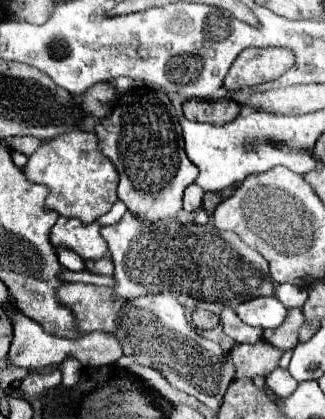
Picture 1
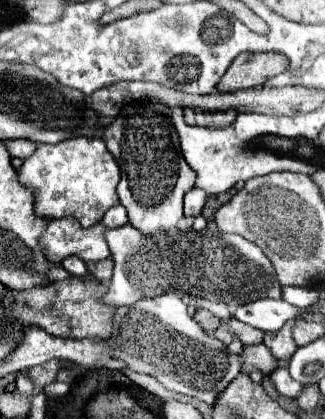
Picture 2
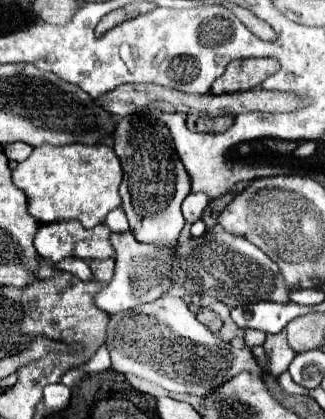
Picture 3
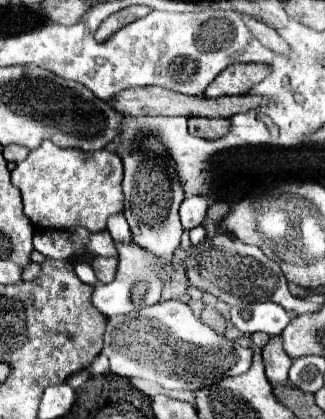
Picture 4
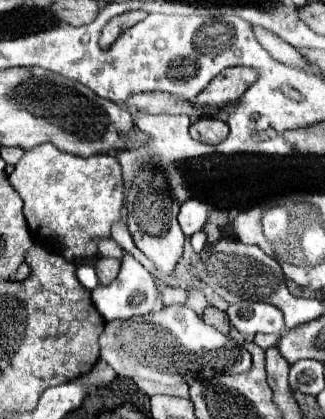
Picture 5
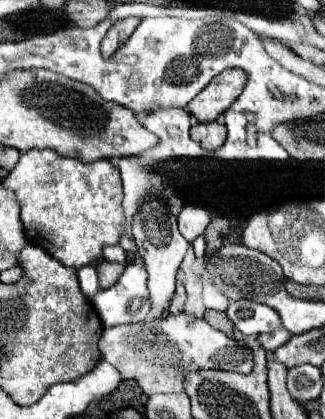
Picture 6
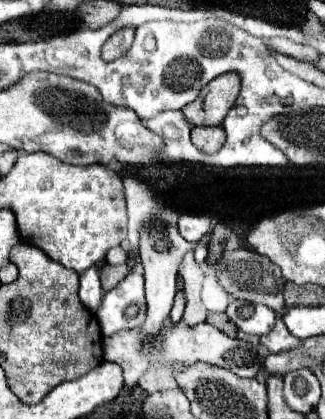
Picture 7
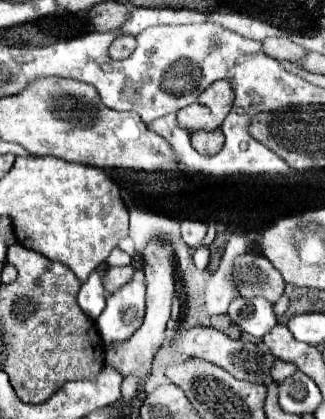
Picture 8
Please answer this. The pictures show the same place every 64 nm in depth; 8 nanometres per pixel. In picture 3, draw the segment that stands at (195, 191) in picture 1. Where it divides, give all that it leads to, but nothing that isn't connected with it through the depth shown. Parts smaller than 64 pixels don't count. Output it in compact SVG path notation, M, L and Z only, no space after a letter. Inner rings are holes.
M190 192L182 204L182 214L184 214L186 222L200 220L206 204L208 204L208 196L204 196L202 192Z

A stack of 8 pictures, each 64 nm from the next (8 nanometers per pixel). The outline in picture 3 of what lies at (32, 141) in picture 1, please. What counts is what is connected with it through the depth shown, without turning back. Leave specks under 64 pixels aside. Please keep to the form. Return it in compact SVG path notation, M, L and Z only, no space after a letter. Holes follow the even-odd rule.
M12 142L12 144L6 144L4 146L4 154L8 156L8 160L16 160L16 162L26 160L32 150L34 148L28 146L28 144L24 144L24 142Z

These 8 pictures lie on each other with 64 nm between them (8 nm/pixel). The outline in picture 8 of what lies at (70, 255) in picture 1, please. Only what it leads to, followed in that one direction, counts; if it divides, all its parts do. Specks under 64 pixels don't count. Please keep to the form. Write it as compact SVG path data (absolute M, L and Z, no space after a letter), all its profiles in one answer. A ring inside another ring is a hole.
M92 272L88 276L88 280L82 284L82 288L78 292L78 304L92 320L96 320L100 316L100 312L104 310L106 292L104 292L102 278L100 278L98 272Z

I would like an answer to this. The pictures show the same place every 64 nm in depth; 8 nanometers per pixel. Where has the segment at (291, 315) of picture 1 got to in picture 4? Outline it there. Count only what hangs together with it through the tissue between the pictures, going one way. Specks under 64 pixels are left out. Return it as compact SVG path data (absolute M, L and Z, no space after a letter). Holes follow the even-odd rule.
M272 336L268 344L262 348L262 358L266 366L266 376L270 384L286 384L288 380L288 370L292 364L292 358L284 352L280 336Z

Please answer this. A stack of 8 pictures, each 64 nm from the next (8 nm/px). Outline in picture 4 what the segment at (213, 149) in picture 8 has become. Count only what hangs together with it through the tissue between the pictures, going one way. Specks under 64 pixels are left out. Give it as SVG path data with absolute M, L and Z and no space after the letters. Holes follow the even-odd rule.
M190 118L188 120L188 130L194 136L200 138L222 138L230 130L230 120L228 118Z

